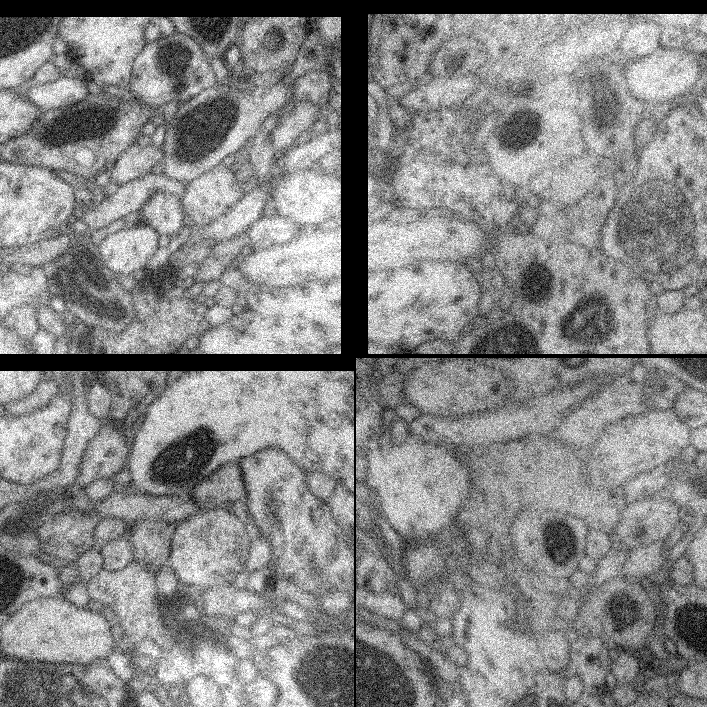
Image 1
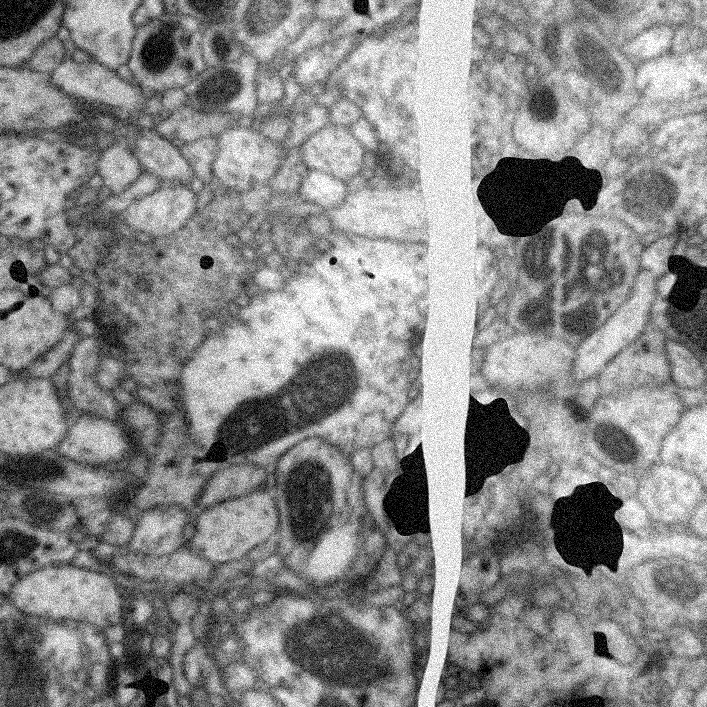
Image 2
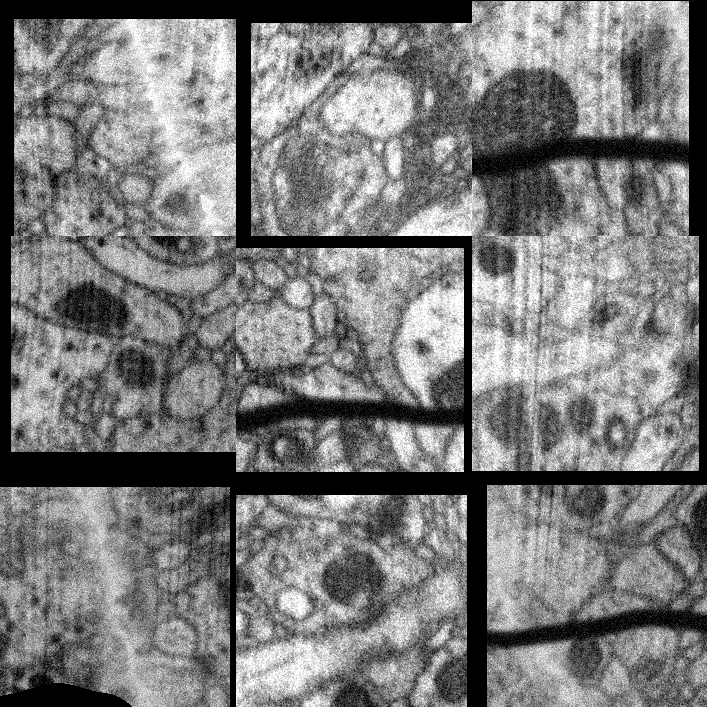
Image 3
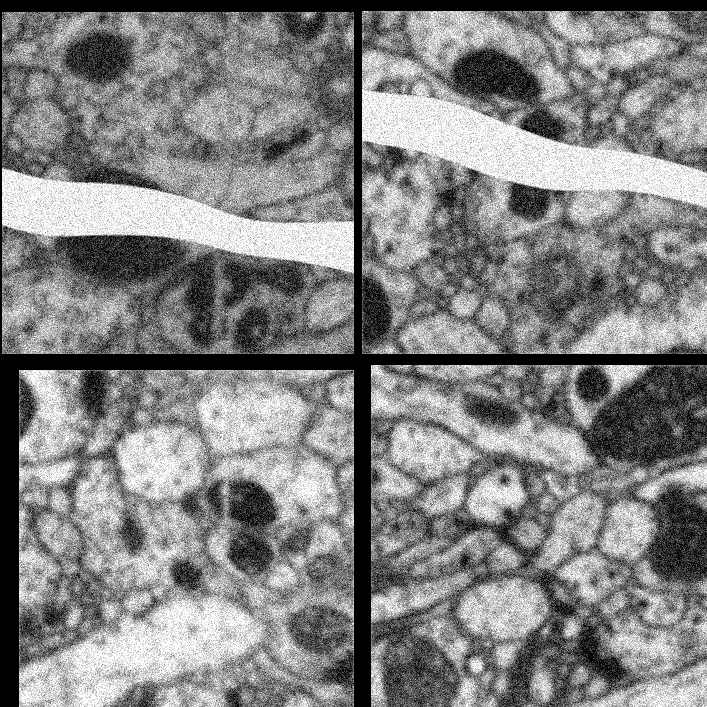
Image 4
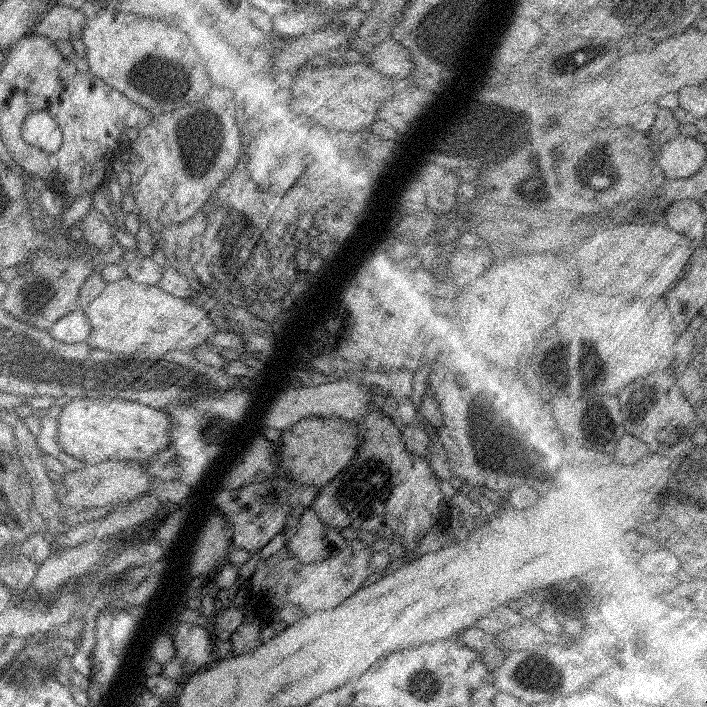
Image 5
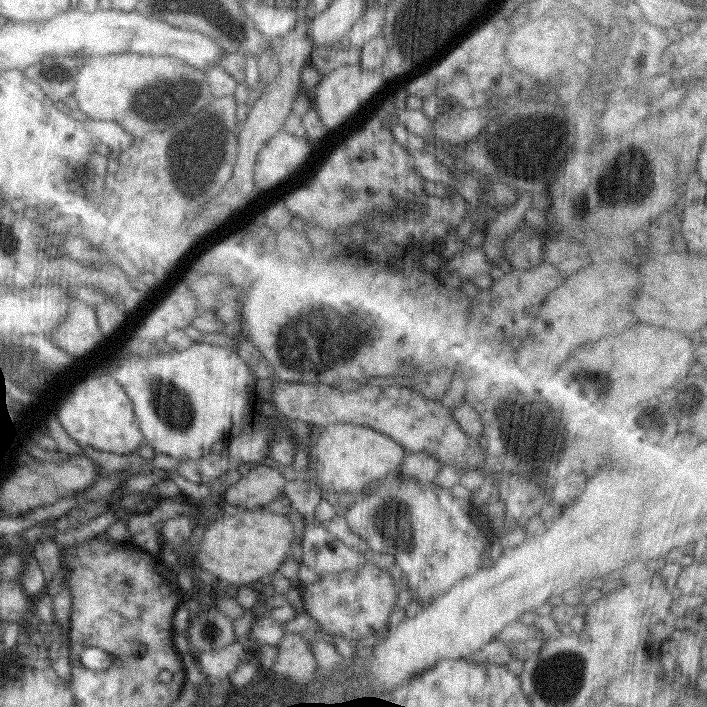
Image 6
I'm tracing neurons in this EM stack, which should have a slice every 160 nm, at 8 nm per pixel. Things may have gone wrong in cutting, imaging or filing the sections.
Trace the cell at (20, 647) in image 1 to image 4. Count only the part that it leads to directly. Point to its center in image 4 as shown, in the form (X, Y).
(514, 608)

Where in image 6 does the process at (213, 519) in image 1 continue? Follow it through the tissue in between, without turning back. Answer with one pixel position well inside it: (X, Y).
(349, 455)

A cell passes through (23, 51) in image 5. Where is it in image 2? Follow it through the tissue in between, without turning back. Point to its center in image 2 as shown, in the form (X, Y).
(9, 185)

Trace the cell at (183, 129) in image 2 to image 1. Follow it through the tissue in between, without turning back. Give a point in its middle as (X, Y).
(135, 162)

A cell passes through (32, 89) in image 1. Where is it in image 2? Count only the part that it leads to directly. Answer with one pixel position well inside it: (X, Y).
(86, 81)

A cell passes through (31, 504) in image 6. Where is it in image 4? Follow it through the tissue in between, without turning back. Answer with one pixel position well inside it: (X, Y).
(445, 497)

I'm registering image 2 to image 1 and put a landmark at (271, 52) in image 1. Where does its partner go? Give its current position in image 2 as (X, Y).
(271, 15)

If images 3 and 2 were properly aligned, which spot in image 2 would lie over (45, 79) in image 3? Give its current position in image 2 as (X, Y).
(266, 94)

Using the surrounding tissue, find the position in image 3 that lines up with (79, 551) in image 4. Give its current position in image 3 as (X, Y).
(646, 200)

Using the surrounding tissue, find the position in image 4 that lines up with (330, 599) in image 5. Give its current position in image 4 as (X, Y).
(659, 665)

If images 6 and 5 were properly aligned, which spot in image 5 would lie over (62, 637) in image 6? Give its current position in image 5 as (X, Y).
(80, 670)

